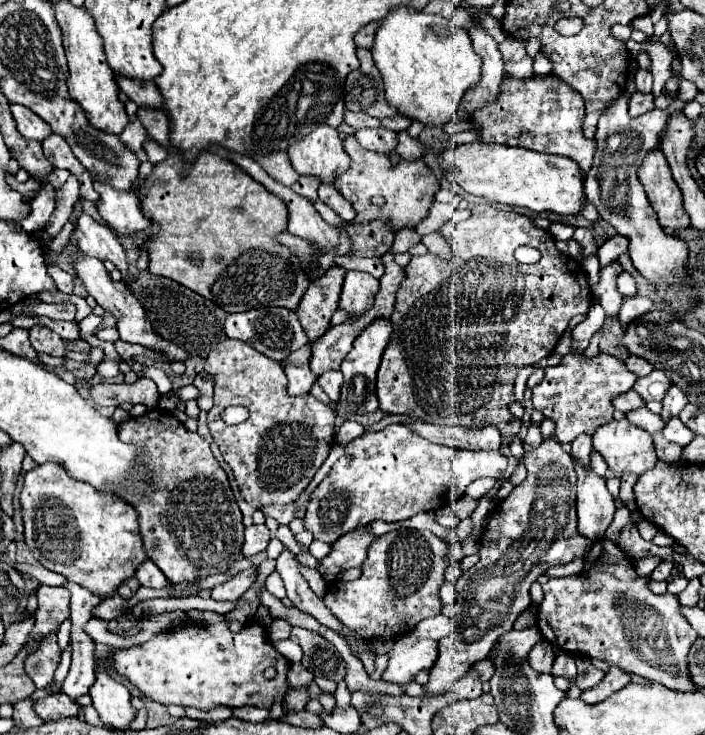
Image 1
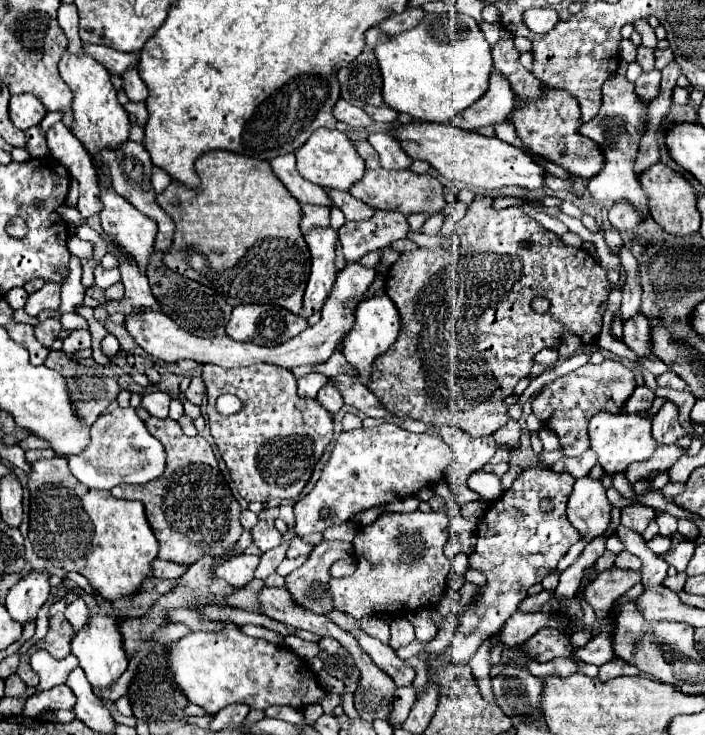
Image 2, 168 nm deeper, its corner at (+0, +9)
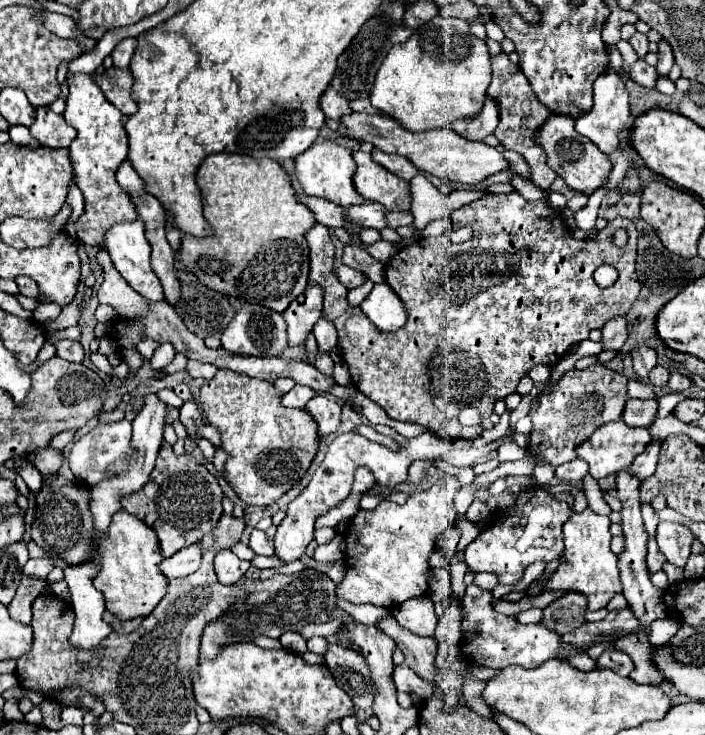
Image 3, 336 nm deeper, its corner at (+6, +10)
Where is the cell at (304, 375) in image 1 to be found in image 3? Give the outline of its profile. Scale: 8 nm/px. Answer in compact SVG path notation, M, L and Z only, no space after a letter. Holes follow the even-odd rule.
M294 385L284 397L282 397L282 405L284 407L298 407L304 409L304 405L308 403L308 399L312 399L316 393L310 387L304 385Z

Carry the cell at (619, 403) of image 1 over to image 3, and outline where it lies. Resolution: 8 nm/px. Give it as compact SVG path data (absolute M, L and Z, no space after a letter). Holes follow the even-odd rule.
M628 399L626 409L622 413L622 421L630 427L650 427L656 417L658 403L656 399Z

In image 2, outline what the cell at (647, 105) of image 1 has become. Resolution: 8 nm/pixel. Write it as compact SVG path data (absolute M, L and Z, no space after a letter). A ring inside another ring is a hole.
M658 70L640 74L640 78L638 78L636 84L634 84L636 96L638 96L640 100L644 100L644 102L650 102L652 98L656 98L658 88L660 88L660 72L658 72Z

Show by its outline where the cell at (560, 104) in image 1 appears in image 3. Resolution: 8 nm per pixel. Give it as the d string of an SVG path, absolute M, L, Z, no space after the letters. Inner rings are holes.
M554 113L536 133L536 141L548 155L548 167L552 167L566 181L570 189L584 193L584 195L592 195L596 189L604 187L604 183L608 181L610 171L612 171L612 161L608 159L606 153L596 149L592 141L576 133L572 117Z

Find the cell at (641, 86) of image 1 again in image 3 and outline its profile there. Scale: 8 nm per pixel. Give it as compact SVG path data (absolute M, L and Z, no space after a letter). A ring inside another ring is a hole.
M636 31L636 33L630 37L630 45L634 47L634 51L638 53L640 59L646 57L646 53L648 53L648 37L646 37L644 33L638 33L638 31Z

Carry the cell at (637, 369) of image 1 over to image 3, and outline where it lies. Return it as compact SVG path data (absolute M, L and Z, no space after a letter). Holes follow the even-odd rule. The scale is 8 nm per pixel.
M658 365L658 367L654 367L654 369L650 371L650 377L648 377L648 381L650 381L650 385L654 385L654 387L666 387L666 383L668 383L668 377L670 377L670 371Z

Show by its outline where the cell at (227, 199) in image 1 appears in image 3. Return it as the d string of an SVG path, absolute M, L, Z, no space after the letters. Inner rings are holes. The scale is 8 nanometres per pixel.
M216 153L206 157L200 165L198 187L204 199L204 217L212 225L214 235L204 239L184 237L176 257L178 267L194 273L204 285L222 295L232 295L246 301L248 293L248 303L264 305L282 313L308 285L310 259L304 233L310 229L310 225L316 223L314 213L298 201L290 175L274 159L254 159L250 155L238 153Z

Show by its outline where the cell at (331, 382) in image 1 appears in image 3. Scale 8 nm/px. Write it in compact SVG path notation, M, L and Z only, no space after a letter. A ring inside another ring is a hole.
M316 395L314 399L308 401L306 411L314 417L318 423L318 437L326 437L338 431L340 427L340 405L326 397L326 395Z

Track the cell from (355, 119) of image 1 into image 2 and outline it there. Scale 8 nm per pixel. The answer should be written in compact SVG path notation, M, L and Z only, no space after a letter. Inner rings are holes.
M338 100L338 104L334 106L334 118L340 122L346 122L352 128L368 128L372 126L372 118L366 114L366 110L348 104L346 100Z

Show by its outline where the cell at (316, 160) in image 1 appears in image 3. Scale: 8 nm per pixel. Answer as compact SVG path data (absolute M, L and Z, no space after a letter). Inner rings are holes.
M320 141L320 143L314 143L302 155L298 155L294 161L296 161L298 181L300 181L306 195L328 199L328 201L332 201L340 207L350 207L350 205L364 203L364 199L358 197L358 193L354 189L354 183L352 183L352 177L356 173L356 163L352 159L352 153L346 147L340 147L332 141Z

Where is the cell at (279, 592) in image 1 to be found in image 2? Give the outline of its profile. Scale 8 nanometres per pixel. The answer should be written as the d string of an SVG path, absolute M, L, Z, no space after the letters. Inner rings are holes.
M285 558L277 567L276 572L281 576L287 576L293 570L299 568L304 562L306 562L306 558Z

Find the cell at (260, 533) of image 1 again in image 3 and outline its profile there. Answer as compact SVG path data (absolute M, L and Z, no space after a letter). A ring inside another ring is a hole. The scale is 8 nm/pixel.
M258 529L252 531L252 535L250 535L250 547L252 547L252 551L256 555L266 555L266 557L274 555L274 541L264 531L258 531Z

